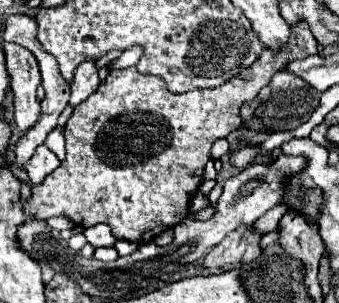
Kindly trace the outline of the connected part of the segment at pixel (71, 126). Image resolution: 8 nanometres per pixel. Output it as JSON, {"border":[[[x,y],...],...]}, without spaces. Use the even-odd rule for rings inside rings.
{"border":[[[300,22],[300,26],[294,26],[290,30],[288,46],[284,46],[280,54],[274,56],[268,52],[268,48],[264,48],[250,68],[242,70],[242,74],[230,78],[218,88],[174,94],[166,88],[166,82],[162,78],[144,76],[134,66],[110,70],[98,90],[74,108],[70,120],[64,126],[66,159],[60,162],[52,174],[48,174],[40,186],[34,186],[30,200],[22,200],[24,212],[34,214],[38,220],[64,216],[82,228],[108,224],[112,228],[112,234],[120,240],[136,244],[152,242],[160,232],[176,226],[188,216],[188,202],[202,184],[210,148],[216,140],[226,138],[230,132],[240,128],[242,104],[254,100],[258,92],[268,86],[272,74],[282,70],[288,62],[312,54],[318,54],[318,42],[312,38],[308,26]]]}

